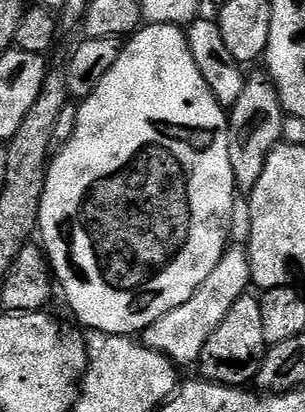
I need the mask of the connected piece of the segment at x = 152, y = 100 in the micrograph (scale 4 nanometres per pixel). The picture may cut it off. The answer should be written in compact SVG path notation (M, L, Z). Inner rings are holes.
M148 24L141 27L125 43L118 62L98 82L94 94L90 94L79 105L80 113L76 116L76 129L72 137L64 144L60 153L51 157L48 166L48 177L42 194L38 236L42 247L52 265L55 283L64 291L64 300L72 307L72 312L88 328L96 332L104 332L105 337L131 336L143 333L162 314L170 314L182 302L186 302L210 278L210 270L218 266L222 254L229 247L228 227L232 224L232 211L236 208L238 189L234 170L230 170L230 134L228 133L229 113L214 98L210 86L206 86L206 78L202 78L202 70L198 70L198 62L194 62L194 54L190 54L190 46L185 29L178 24Z

